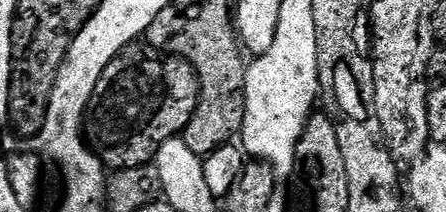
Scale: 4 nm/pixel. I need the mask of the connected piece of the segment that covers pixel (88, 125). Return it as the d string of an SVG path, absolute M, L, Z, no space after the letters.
M135 41L122 48L122 54L104 69L100 81L90 98L88 114L84 119L84 131L95 155L102 161L103 168L111 172L145 167L164 141L181 136L198 104L200 84L198 74L188 61L166 51L158 51L145 41Z

